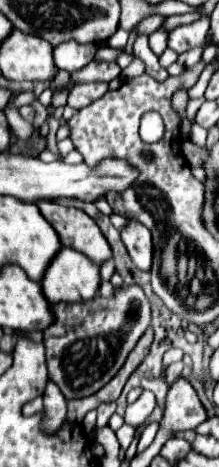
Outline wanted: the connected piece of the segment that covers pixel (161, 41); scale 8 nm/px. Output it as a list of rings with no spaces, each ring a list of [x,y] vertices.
[[[157,30],[149,35],[149,45],[157,56],[160,56],[167,48],[168,31]]]

